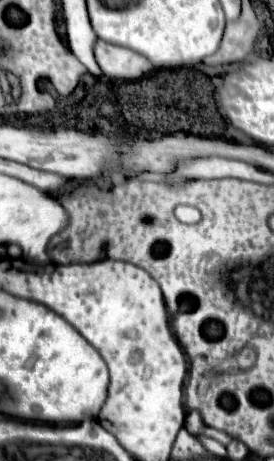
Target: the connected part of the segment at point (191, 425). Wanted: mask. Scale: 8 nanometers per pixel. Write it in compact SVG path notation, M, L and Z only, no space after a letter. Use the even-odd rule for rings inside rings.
M190 411L188 417L186 417L184 427L186 427L186 431L188 431L190 435L200 435L206 425L204 425L204 421L202 421L202 417L200 417L198 411Z

